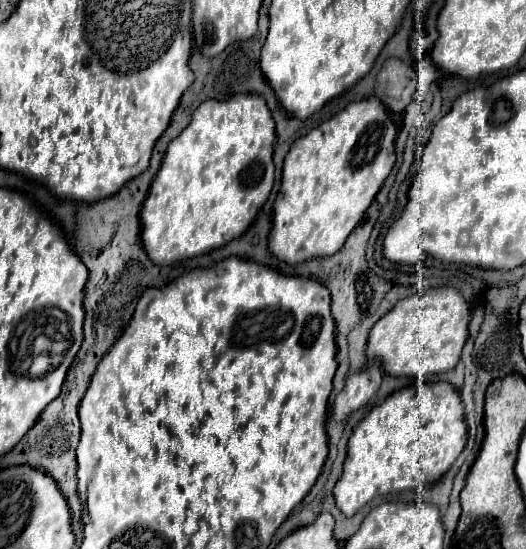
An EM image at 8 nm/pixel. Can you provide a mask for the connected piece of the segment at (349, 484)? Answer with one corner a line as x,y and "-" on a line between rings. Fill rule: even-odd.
450,382
420,384
412,388
402,388
390,394
382,404
374,406
354,428
348,440
348,456
344,460
344,472
334,486
336,506
342,514
354,516
364,504
376,496
412,490
422,484
432,484
440,480
448,468
456,462
458,454
466,446
466,414
458,390

